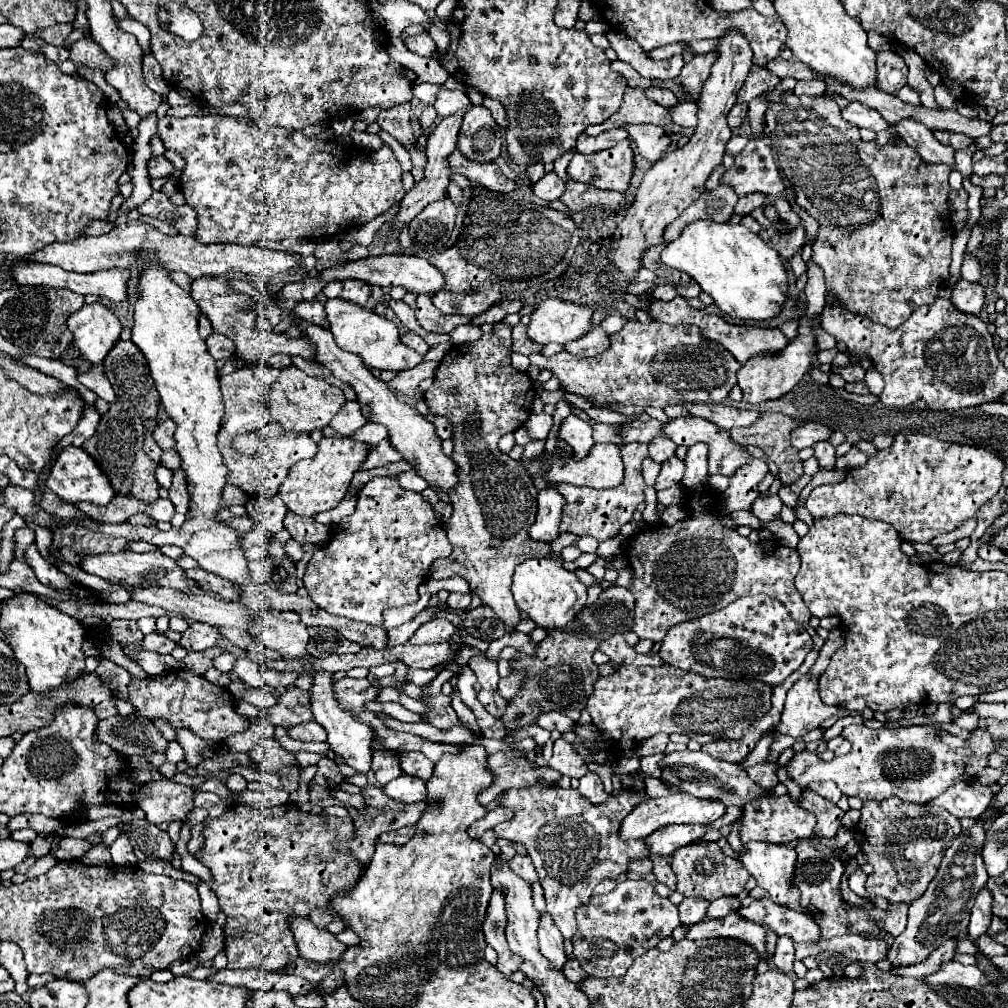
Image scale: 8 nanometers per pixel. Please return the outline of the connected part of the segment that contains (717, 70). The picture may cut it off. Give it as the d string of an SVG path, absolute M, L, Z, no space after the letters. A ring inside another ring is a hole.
M730 30L730 34L722 36L722 42L716 50L718 50L718 62L712 66L712 74L704 82L702 94L698 96L698 126L694 128L690 142L684 148L668 152L646 172L634 198L634 204L630 206L630 210L626 212L624 220L618 224L610 240L608 260L616 270L628 276L628 282L632 282L638 270L642 268L642 254L650 246L664 242L662 240L664 228L670 222L674 222L706 190L704 184L710 172L718 164L722 164L726 142L732 136L732 130L726 124L726 116L730 108L736 104L736 94L752 68L752 50L746 38L738 34L738 30Z

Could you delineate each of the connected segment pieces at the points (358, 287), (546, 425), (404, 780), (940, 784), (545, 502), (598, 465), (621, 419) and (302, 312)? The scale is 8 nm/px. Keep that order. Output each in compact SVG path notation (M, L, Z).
M344 280L342 282L344 288L340 292L340 298L342 300L348 300L348 302L354 302L358 306L366 306L368 298L370 298L370 286L362 280Z
M532 413L526 422L526 430L528 430L530 440L546 440L552 426L554 426L552 416L545 413Z
M400 776L400 778L394 778L392 782L388 782L384 786L384 794L390 796L392 800L398 800L398 802L404 802L404 804L410 804L410 802L420 802L420 800L426 800L426 784L414 776Z
M850 724L844 738L852 742L852 750L846 756L834 756L830 762L806 750L796 752L786 766L790 778L802 788L810 782L832 780L844 796L856 796L860 800L880 802L898 796L912 804L928 804L956 782L976 778L988 766L988 754L994 752L992 736L980 726L970 732L968 740L962 740L936 726L872 730L862 724Z
M554 486L538 492L538 516L536 522L530 526L532 540L554 542L558 538L562 506L564 506L564 498L558 494Z
M594 444L594 450L590 450L590 454L582 462L574 462L572 456L566 462L562 462L558 454L554 454L552 458L542 454L538 460L530 462L528 472L536 474L546 466L552 466L546 474L546 478L552 484L568 482L568 484L574 484L574 486L588 486L588 488L602 490L602 488L614 488L614 486L618 486L618 482L624 480L624 462L622 462L622 456L620 456L620 446L616 446L616 444Z
M590 408L585 413L598 423L624 424L626 422L625 415L607 409Z
M310 300L310 302L300 302L300 306L294 308L294 314L310 324L316 324L320 328L330 328L330 322L326 318L326 310L324 304L318 300Z

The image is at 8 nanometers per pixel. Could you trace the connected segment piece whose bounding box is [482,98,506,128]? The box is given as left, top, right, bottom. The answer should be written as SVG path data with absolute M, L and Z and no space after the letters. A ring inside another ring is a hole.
M484 98L482 104L492 112L492 118L498 122L498 126L504 128L504 126L506 126L506 112L504 112L504 106L502 106L498 100L494 100L494 98Z

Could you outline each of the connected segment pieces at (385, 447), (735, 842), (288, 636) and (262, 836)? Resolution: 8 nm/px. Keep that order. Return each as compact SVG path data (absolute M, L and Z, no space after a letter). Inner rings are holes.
M384 438L380 444L376 444L376 446L370 450L370 454L368 454L368 458L366 458L366 462L364 462L362 468L386 466L386 464L390 464L390 462L398 462L398 460L402 460L402 454L400 454L398 450L392 450L390 440Z
M743 813L737 819L737 821L731 824L731 832L727 837L727 841L731 846L731 848L738 852L742 852L742 850L744 850L741 846L740 837L739 837L739 823L742 817L743 817Z
M266 614L260 636L268 648L282 652L282 658L308 656L308 630L302 622L286 622L278 614Z
M232 804L224 810L222 816L218 818L208 818L202 822L204 824L204 838L206 838L206 844L200 852L200 862L210 868L212 876L214 876L214 882L212 882L212 890L216 892L218 896L218 902L220 902L220 908L222 912L226 914L226 926L224 926L224 952L228 956L228 968L264 968L264 970L278 970L282 972L288 964L292 964L296 958L298 958L298 946L294 942L294 936L290 934L290 926L288 926L288 916L290 914L310 914L314 908L324 908L328 912L330 910L330 896L334 896L336 892L346 892L348 888L354 886L354 880L358 880L362 876L362 868L360 864L356 862L354 856L350 856L350 850L348 850L348 842L352 842L352 818L346 816L346 818L330 818L328 824L322 822L320 814L318 816L312 816L312 814L306 814L302 810L296 810L296 808L290 808L290 804L284 804L284 806L276 806L276 808L268 808L268 810L260 810L260 808L254 808L254 806L246 806L246 804Z

